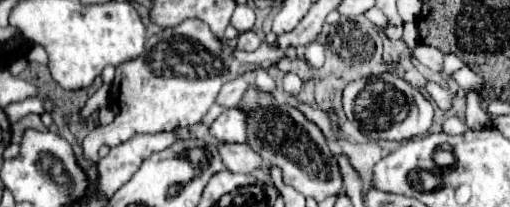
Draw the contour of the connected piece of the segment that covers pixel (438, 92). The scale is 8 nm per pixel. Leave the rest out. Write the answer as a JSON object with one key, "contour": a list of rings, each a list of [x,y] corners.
{"contour":[[[431,83],[431,85],[427,85],[427,91],[429,91],[431,99],[437,103],[437,107],[439,107],[439,109],[443,109],[443,111],[451,109],[451,101],[453,101],[453,95],[449,93],[449,89],[445,89],[445,87],[439,87],[439,85]]]}

